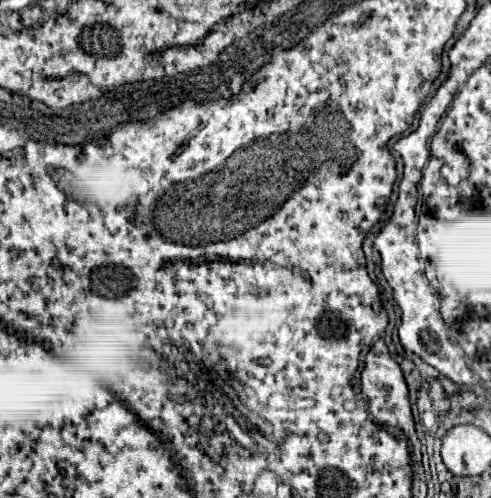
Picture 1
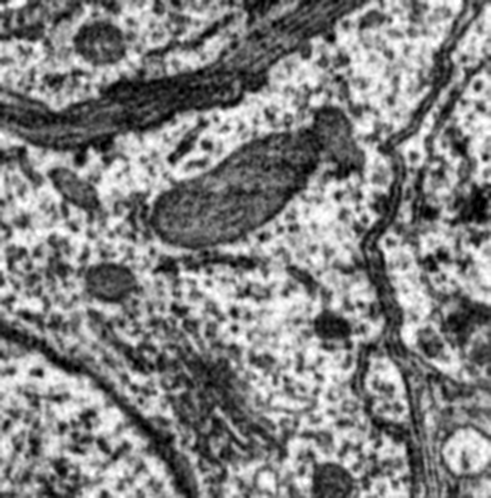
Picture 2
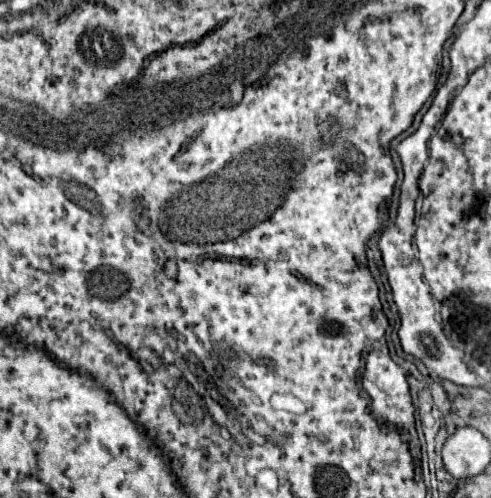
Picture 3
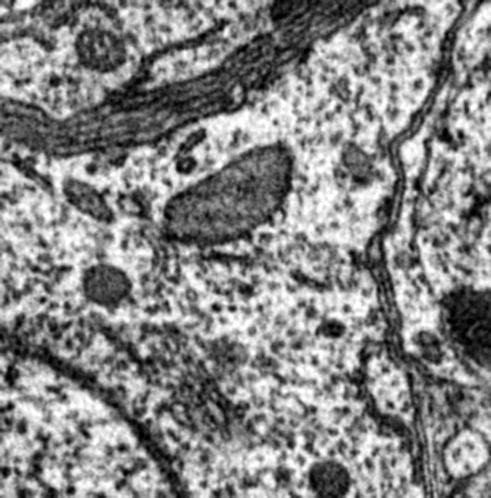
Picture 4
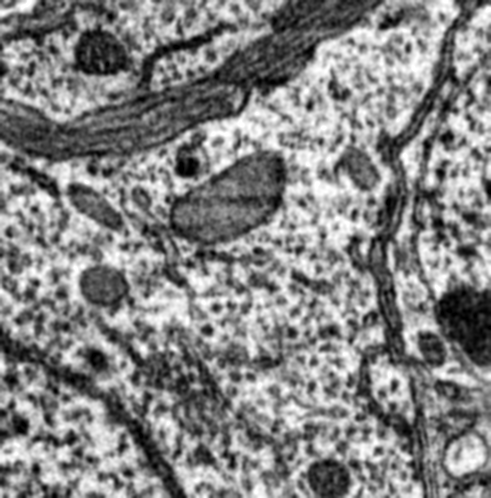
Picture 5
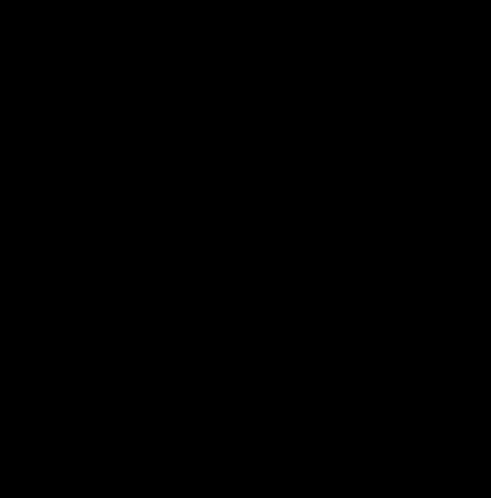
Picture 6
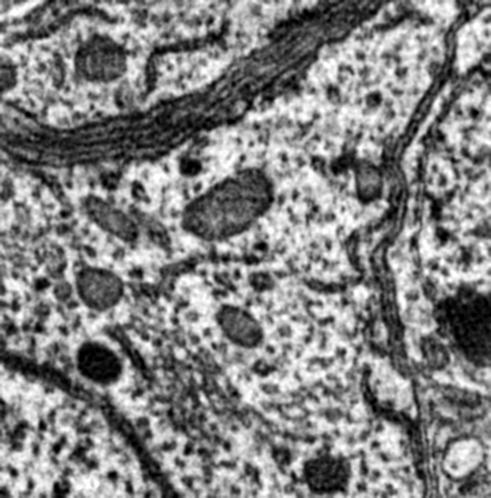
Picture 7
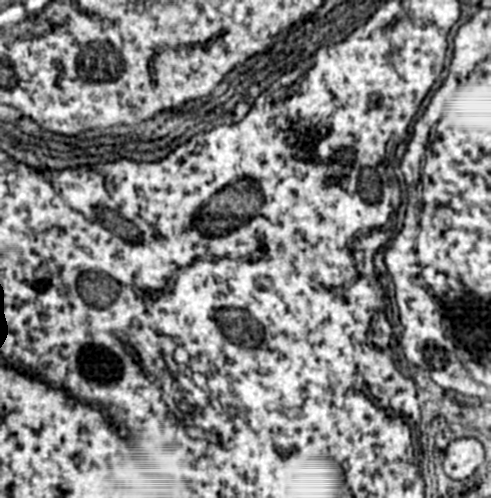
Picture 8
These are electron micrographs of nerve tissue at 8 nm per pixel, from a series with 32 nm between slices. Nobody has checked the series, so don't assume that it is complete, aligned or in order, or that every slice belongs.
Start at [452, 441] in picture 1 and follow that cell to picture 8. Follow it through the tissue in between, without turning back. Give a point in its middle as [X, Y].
[462, 458]

